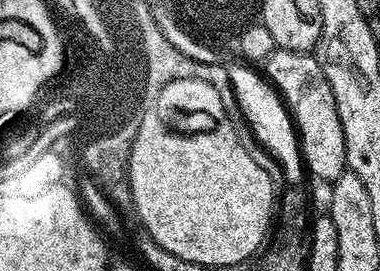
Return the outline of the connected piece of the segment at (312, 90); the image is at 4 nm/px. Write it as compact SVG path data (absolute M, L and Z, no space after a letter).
M276 47L262 61L261 68L271 87L279 93L291 113L306 171L310 175L312 172L319 180L327 180L326 182L338 180L347 168L347 151L343 127L335 110L335 99L323 73L323 64L306 52L290 52L287 48Z

